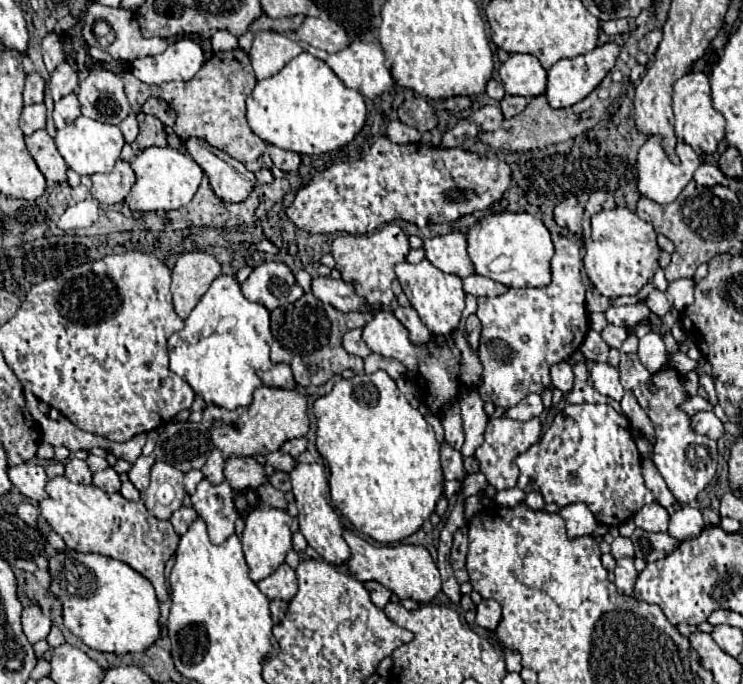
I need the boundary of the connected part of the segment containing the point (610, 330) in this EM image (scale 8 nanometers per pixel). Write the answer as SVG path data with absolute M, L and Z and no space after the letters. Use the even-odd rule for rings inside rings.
M607 326L603 332L601 332L601 336L603 336L603 340L607 342L607 346L609 348L621 348L621 344L623 344L623 340L627 338L631 334L631 330L629 328L617 328L617 326Z

